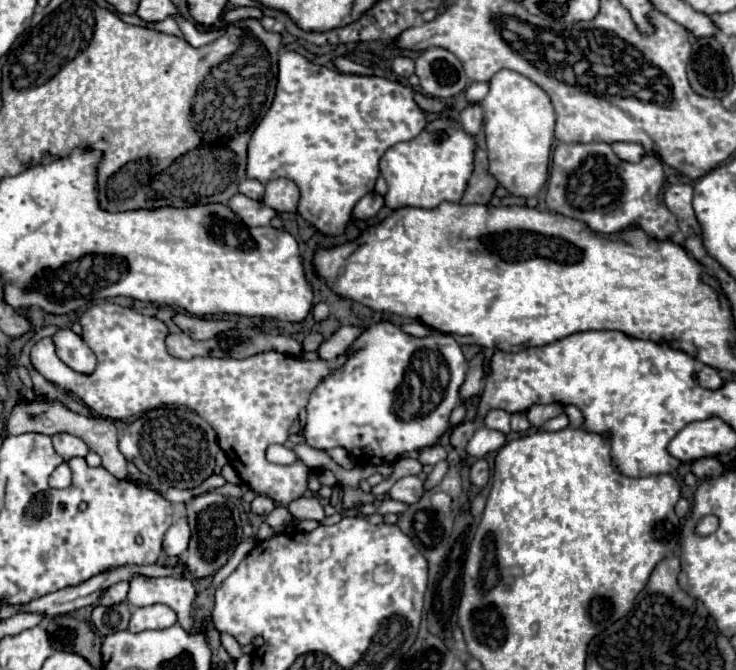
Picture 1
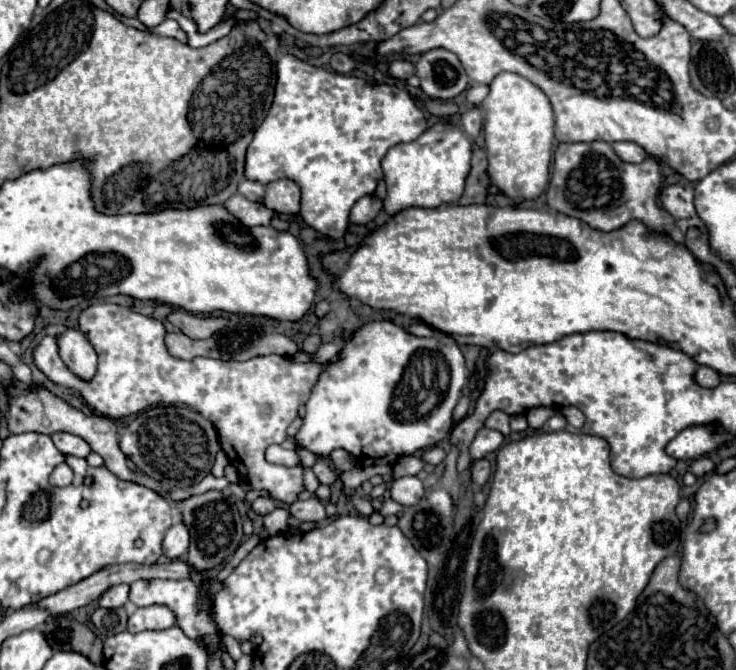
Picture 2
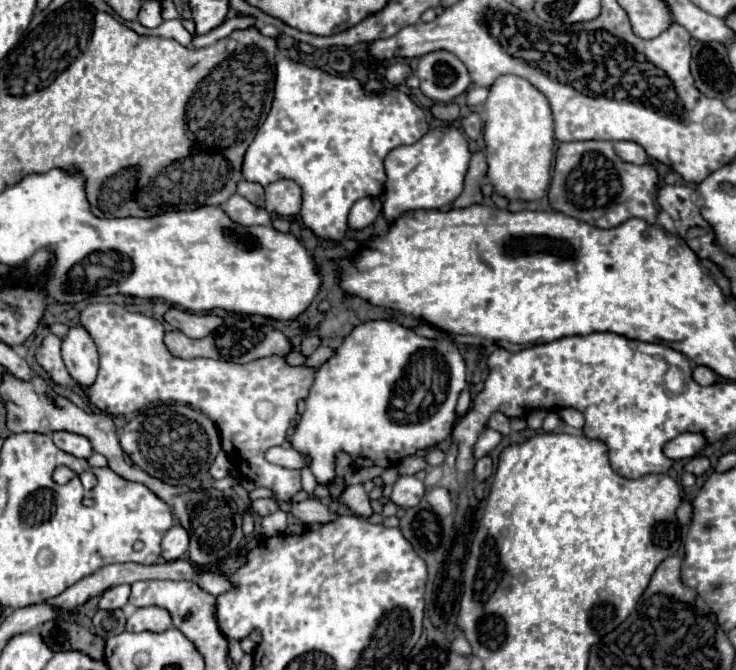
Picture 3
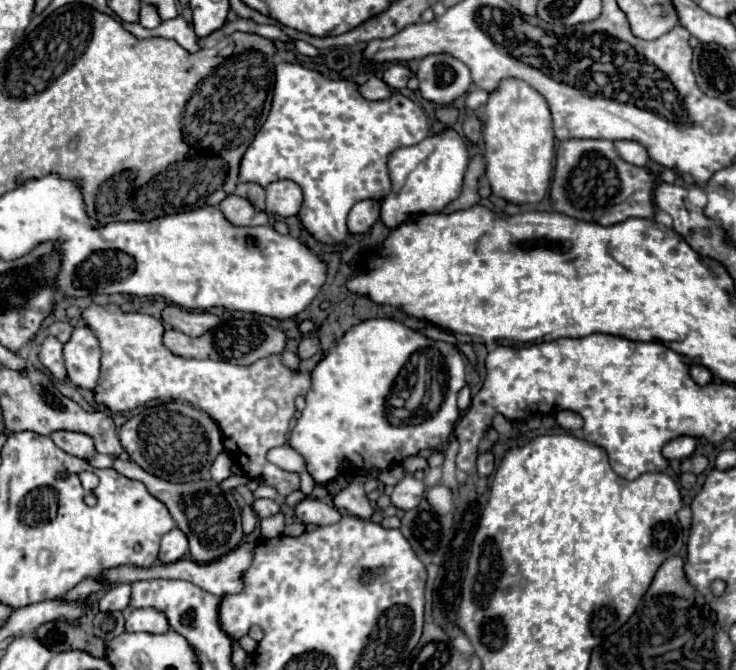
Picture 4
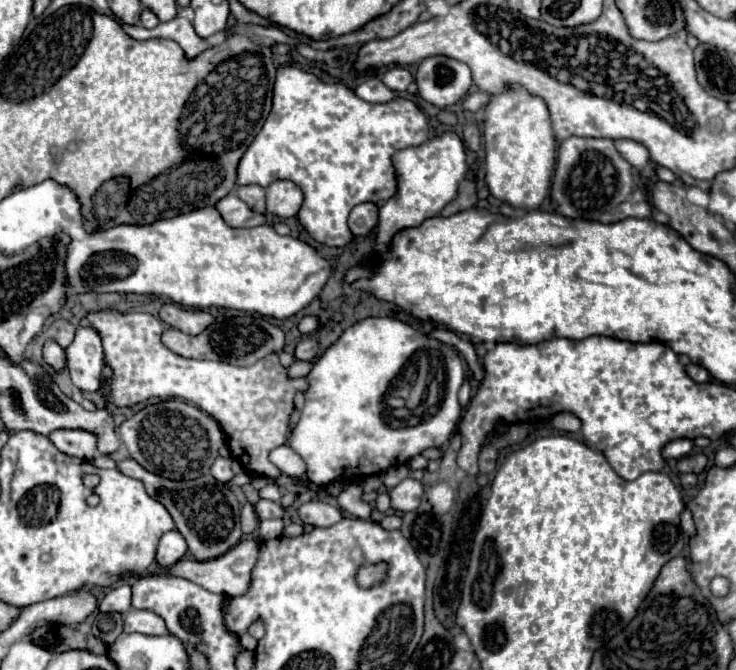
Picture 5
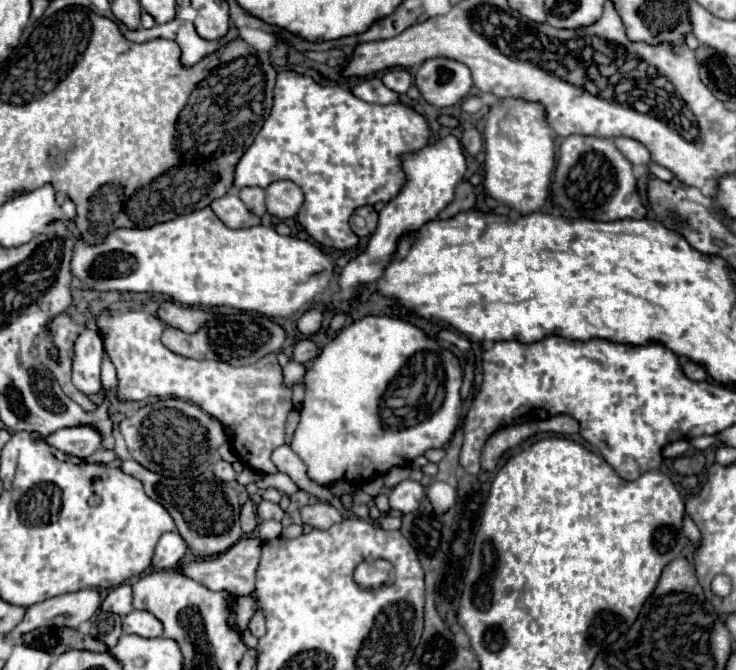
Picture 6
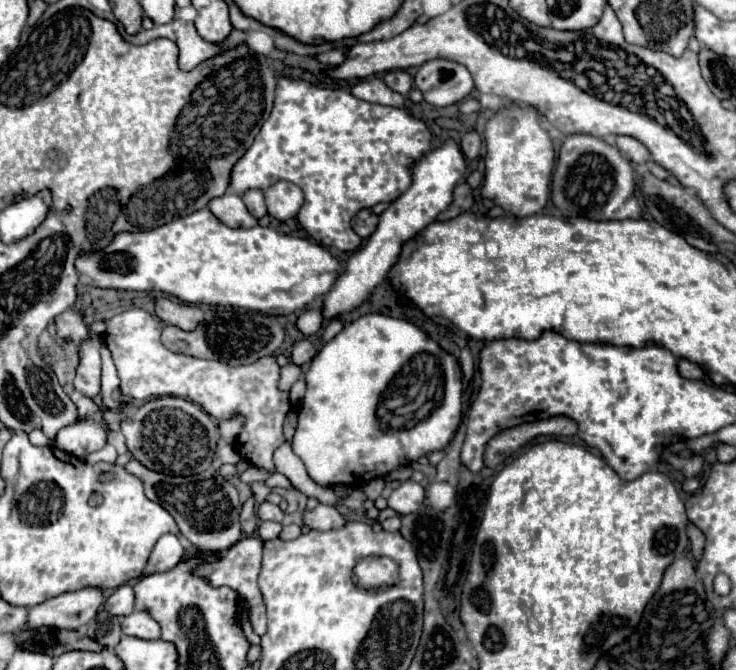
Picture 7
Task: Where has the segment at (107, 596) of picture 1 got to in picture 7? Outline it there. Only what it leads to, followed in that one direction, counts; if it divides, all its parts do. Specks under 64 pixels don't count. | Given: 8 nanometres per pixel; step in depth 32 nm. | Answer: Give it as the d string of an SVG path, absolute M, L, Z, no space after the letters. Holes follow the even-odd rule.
M122 584L116 588L104 602L104 610L114 616L128 616L134 612L134 590L130 584Z

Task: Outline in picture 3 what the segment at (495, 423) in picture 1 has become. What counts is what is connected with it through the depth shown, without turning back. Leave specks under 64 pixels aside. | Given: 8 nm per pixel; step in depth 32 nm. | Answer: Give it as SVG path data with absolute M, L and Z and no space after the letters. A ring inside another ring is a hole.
M494 412L488 420L488 428L494 428L498 430L502 436L508 436L510 434L510 418L504 416L502 412Z

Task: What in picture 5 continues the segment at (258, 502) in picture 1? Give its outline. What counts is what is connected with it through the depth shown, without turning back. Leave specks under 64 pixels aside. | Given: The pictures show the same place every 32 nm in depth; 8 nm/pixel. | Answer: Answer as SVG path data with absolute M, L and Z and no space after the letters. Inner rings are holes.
M258 500L254 504L254 508L256 508L256 514L258 514L260 520L282 518L282 514L284 514L284 508L280 504L276 504L276 502L270 502L270 500Z

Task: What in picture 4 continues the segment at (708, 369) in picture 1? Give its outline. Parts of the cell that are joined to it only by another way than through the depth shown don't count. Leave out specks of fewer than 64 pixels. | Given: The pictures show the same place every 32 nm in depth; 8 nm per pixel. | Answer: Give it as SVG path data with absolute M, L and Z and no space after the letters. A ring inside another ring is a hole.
M698 364L690 366L690 374L692 374L692 380L696 380L698 384L710 384L714 380L712 372L708 372L708 368L698 366Z

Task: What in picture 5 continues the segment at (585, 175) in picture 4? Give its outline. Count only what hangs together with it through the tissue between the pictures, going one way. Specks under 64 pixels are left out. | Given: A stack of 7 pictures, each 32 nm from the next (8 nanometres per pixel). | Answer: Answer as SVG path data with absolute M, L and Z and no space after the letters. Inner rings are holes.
M568 138L560 142L558 148L558 162L556 172L552 180L552 192L550 192L554 210L568 218L582 218L582 220L594 220L602 224L620 222L626 218L648 218L652 208L648 204L648 186L646 178L642 174L636 174L634 168L618 154L612 140L606 138Z

